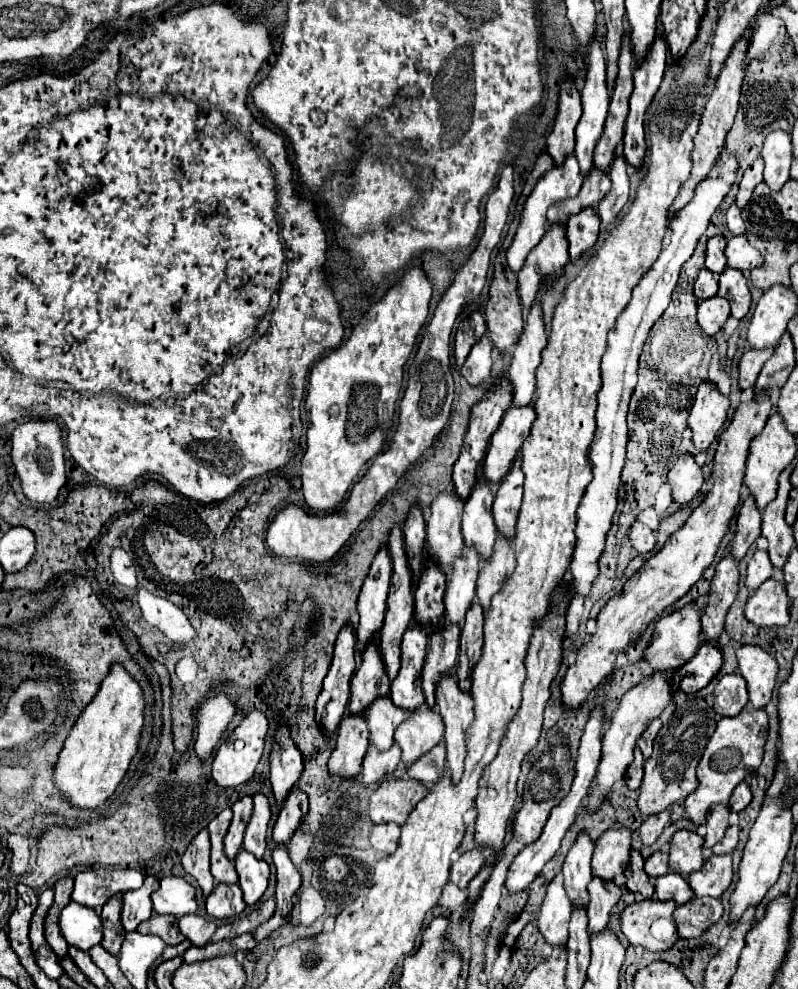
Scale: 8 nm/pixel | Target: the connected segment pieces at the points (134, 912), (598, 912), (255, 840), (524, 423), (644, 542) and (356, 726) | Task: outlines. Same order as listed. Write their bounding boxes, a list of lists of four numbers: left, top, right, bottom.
[[122,876,158,930],[588,878,622,934],[244,794,270,858],[484,404,536,482],[628,522,656,554],[328,714,368,776]]

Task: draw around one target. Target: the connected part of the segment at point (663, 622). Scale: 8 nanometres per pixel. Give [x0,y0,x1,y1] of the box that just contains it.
[644,602,702,672]

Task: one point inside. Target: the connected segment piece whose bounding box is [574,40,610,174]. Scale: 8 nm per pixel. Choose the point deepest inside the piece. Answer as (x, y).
(595, 97)

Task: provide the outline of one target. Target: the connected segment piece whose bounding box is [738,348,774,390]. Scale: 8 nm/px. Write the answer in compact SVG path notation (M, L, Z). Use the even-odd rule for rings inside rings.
M774 348L770 350L746 350L740 358L740 364L738 364L738 386L742 390L746 388L754 388L754 382L764 366L764 362L768 360L768 356L774 352Z

